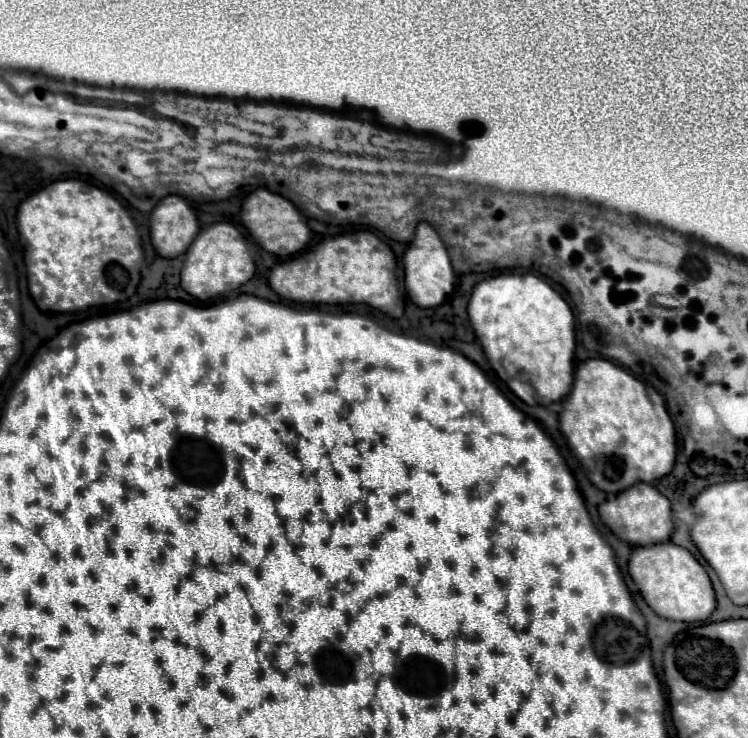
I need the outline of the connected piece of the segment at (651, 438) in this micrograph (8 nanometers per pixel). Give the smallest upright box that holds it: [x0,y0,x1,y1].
[560,359,677,493]

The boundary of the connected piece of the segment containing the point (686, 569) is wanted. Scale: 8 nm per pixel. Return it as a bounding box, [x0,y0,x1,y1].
[628,541,716,621]

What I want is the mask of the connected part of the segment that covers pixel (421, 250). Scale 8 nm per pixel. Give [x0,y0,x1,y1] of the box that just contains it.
[404,223,454,307]

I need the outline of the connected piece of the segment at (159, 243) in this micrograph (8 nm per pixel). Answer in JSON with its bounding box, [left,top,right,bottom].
[150,195,198,257]

